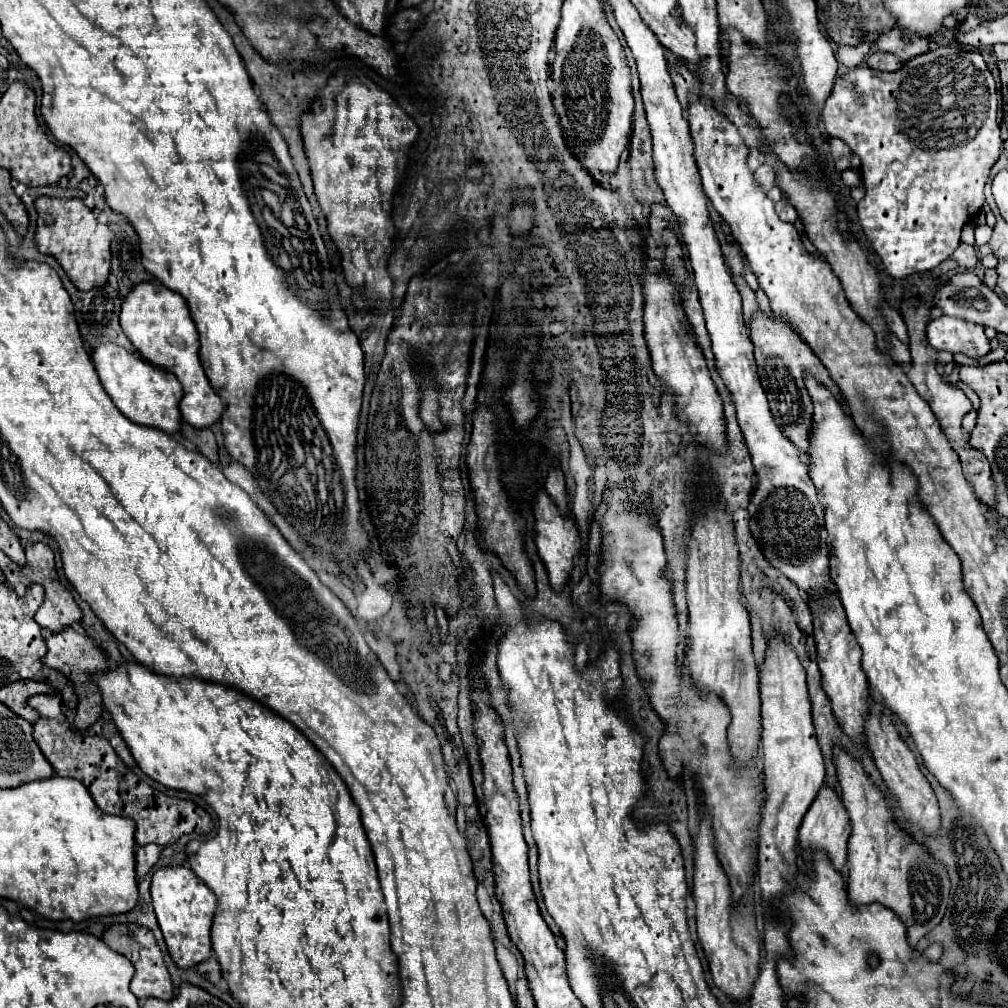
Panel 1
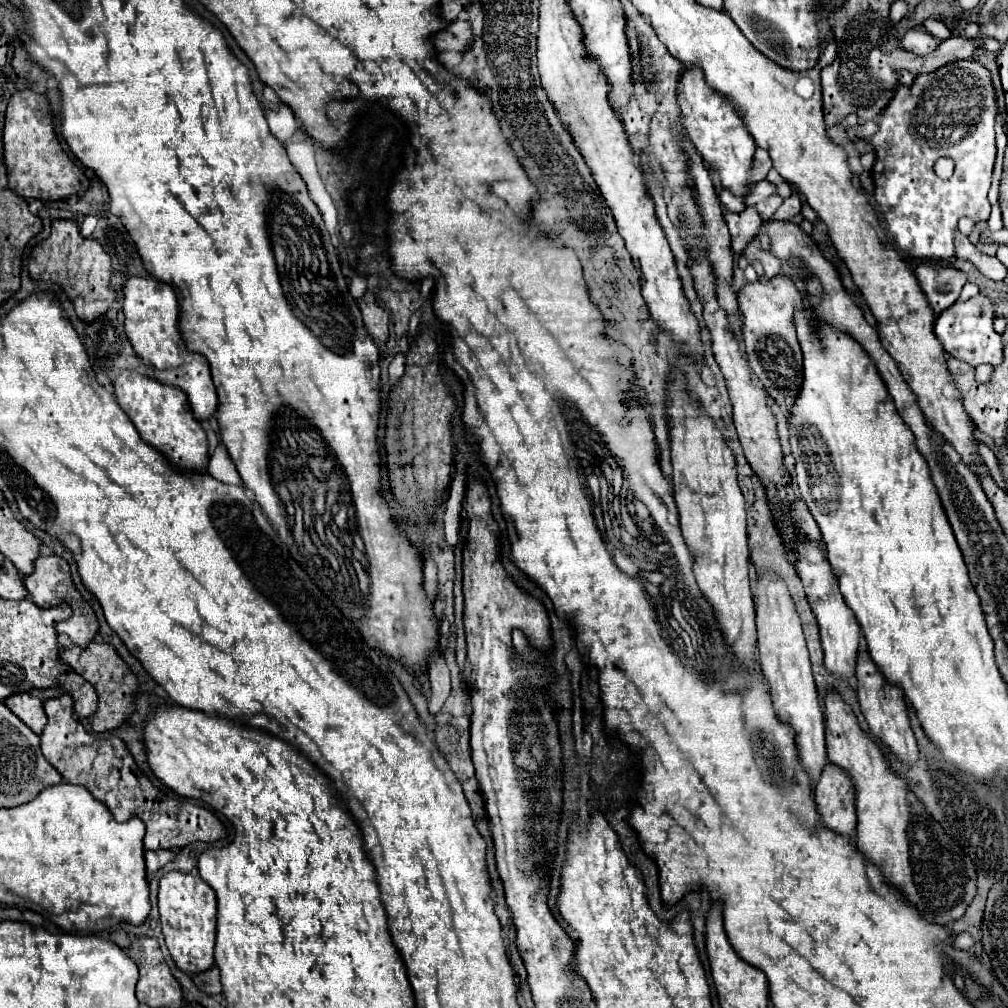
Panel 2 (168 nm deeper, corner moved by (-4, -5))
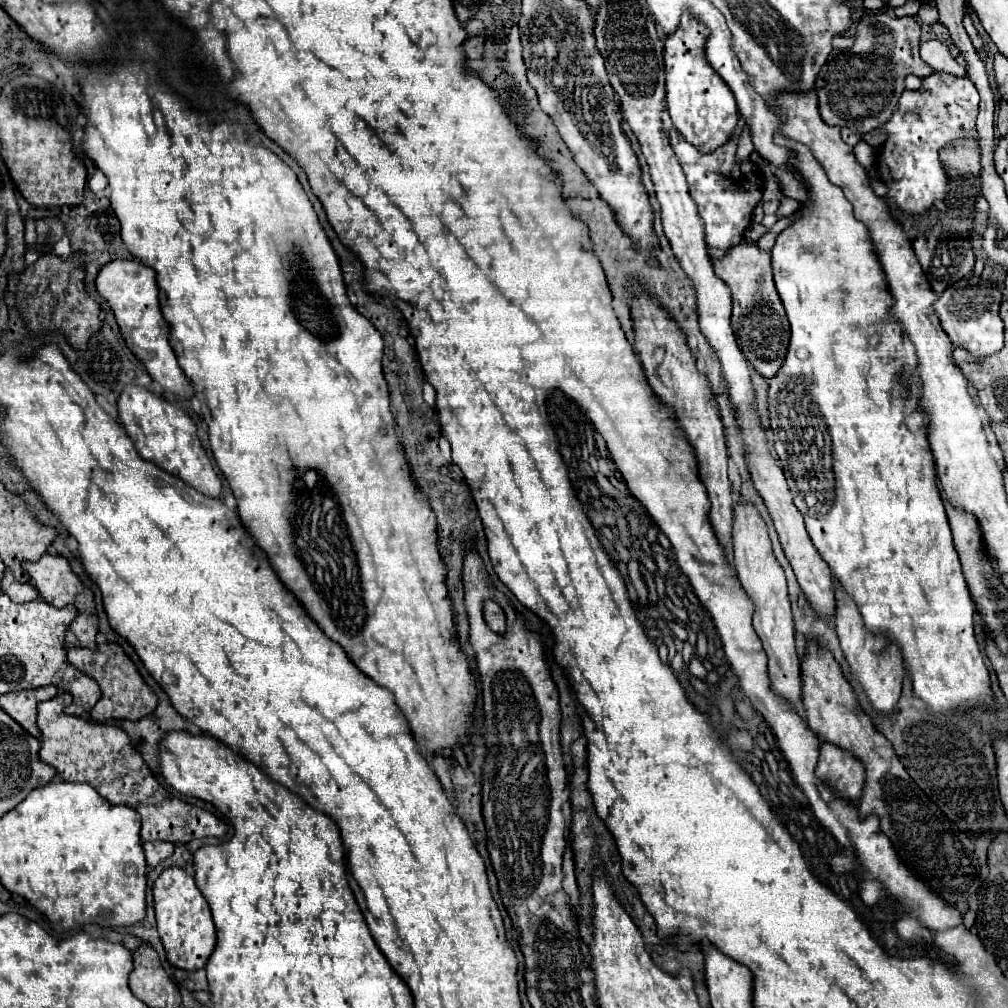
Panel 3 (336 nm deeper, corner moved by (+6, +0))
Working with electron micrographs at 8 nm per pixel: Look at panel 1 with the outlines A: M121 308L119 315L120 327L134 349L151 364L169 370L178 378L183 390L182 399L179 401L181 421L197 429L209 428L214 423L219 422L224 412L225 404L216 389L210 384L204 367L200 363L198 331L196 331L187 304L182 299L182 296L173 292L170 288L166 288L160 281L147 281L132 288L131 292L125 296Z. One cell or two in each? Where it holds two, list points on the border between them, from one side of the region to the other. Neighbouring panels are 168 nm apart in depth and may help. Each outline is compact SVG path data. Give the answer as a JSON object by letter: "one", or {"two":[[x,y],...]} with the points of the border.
{"A":"one"}

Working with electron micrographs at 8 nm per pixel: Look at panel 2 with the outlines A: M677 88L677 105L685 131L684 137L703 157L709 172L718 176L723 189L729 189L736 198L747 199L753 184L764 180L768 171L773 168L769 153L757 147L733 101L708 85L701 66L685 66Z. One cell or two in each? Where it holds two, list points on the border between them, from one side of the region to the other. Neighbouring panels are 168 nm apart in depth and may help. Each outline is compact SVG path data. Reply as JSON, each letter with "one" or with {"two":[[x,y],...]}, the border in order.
{"A":{"two":[[757,147],[754,150],[749,176],[753,183]]}}

